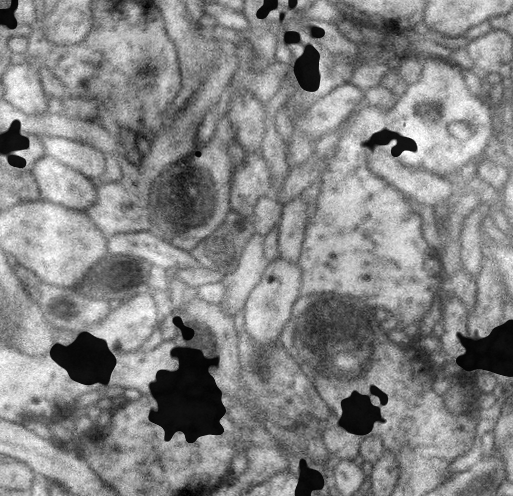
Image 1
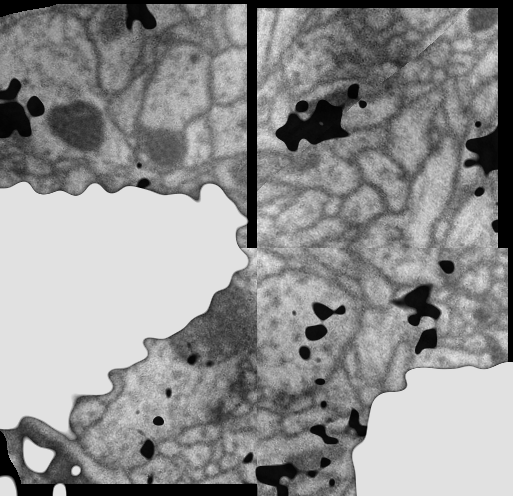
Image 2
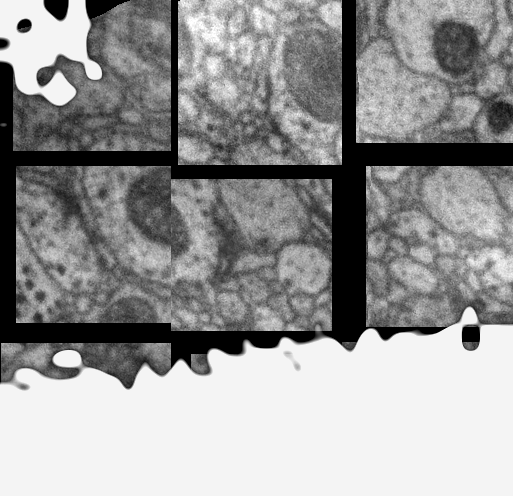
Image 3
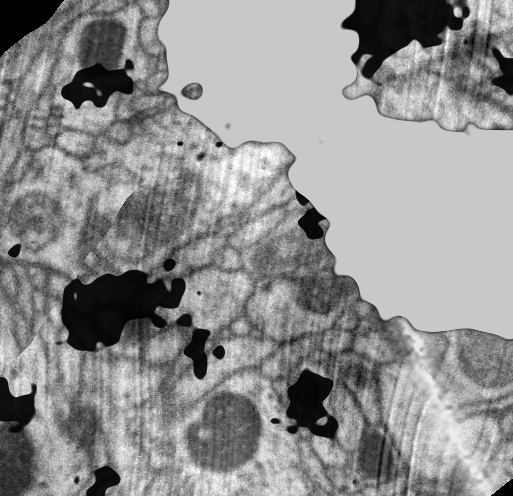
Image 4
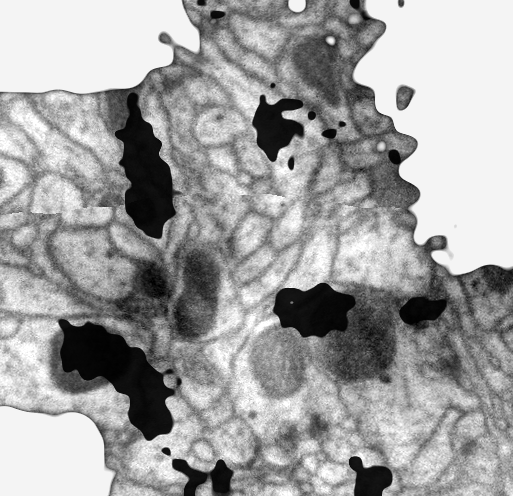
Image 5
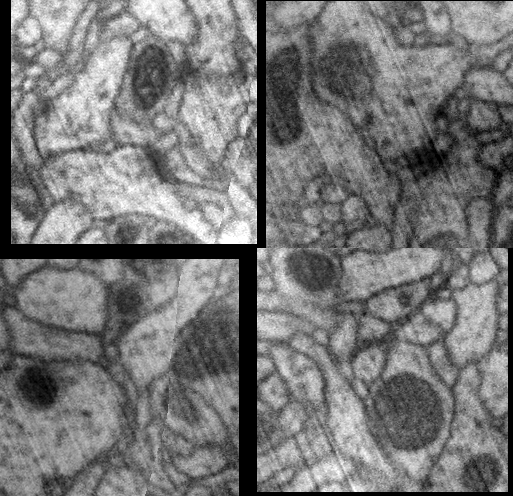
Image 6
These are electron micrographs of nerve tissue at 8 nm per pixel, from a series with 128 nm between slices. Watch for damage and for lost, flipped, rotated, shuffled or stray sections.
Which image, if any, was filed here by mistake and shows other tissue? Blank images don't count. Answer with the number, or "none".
3

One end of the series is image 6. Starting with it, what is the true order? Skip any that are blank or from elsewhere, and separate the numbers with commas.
6, 5, 2, 1, 4

